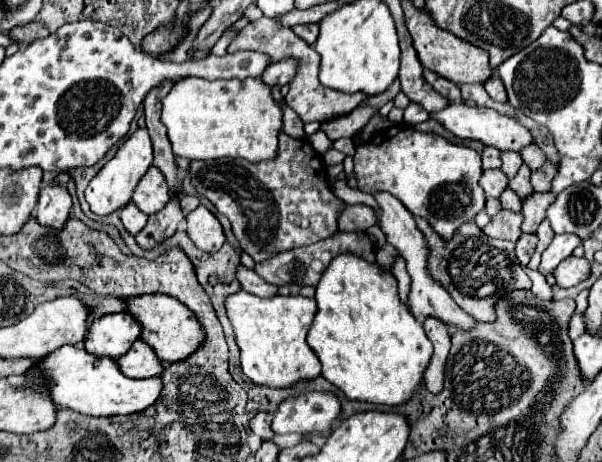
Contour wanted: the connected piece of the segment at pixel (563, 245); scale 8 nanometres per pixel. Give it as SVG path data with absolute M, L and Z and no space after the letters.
M562 233L562 235L556 235L554 241L548 245L548 249L542 253L542 263L538 267L538 271L542 275L546 273L552 273L554 267L572 255L572 251L582 243L582 239L574 233Z

